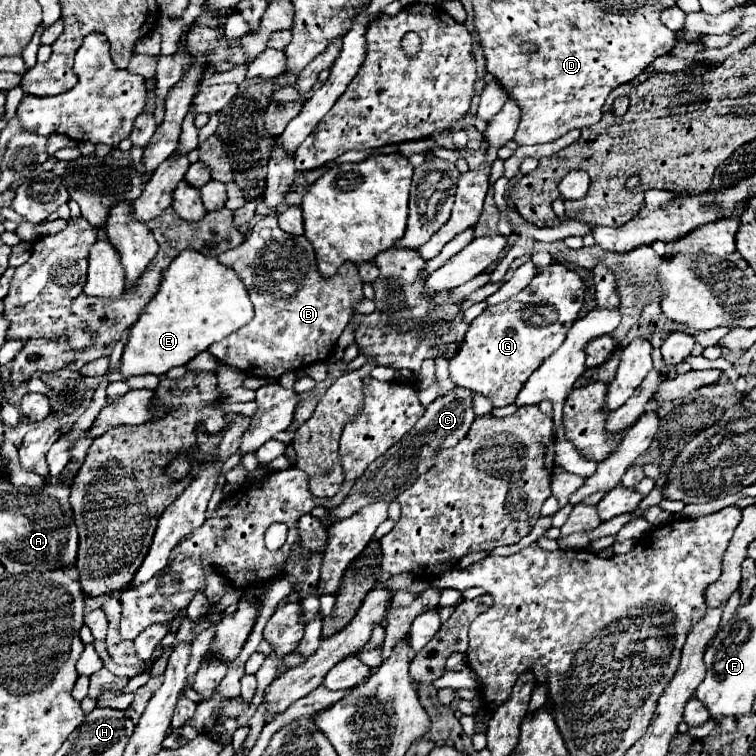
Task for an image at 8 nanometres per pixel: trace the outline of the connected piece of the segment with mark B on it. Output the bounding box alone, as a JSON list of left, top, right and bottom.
[208,151,362,379]

